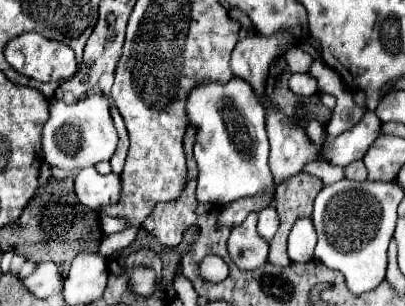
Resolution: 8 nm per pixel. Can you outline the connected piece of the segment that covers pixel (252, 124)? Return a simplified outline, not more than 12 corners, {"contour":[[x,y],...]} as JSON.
{"contour":[[233,77],[189,91],[197,199],[273,185],[265,111]]}

